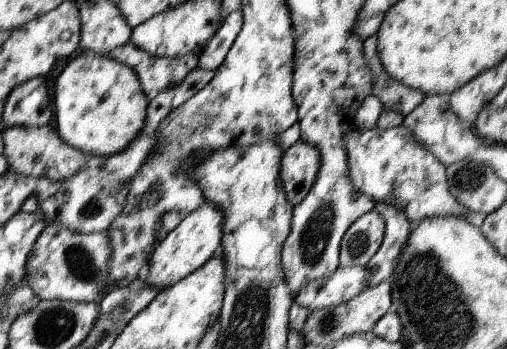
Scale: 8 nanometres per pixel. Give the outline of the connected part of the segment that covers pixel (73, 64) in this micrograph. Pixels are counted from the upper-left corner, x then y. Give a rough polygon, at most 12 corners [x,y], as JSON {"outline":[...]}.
{"outline":[[83,52],[55,87],[55,124],[88,157],[143,132],[134,69]]}

